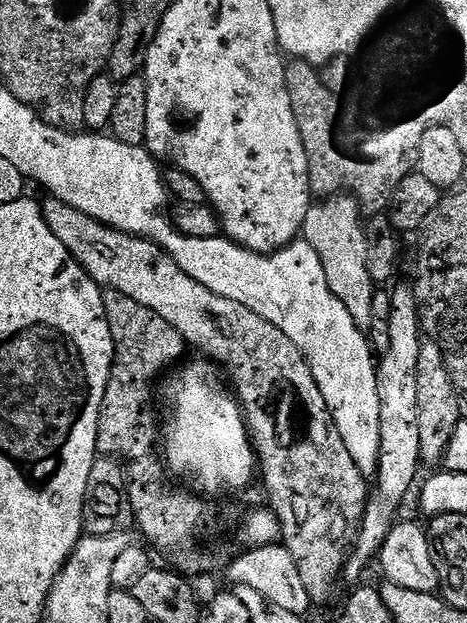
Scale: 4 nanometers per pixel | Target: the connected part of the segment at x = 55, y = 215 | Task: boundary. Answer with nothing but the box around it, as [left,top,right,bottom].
[41,196,371,603]

